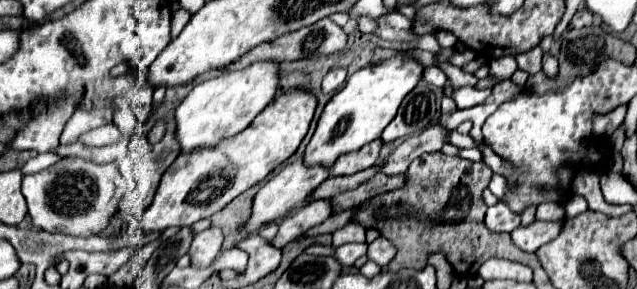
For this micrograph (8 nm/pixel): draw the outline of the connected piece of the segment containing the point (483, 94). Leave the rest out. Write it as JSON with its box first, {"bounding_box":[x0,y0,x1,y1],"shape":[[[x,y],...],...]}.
{"bounding_box":[451,84,491,108],"shape":[[[467,84],[467,86],[461,86],[461,88],[453,88],[451,98],[455,100],[457,108],[471,108],[471,106],[477,106],[477,104],[485,102],[485,98],[487,98],[489,94],[491,94],[489,88],[479,90],[479,88]]]}

